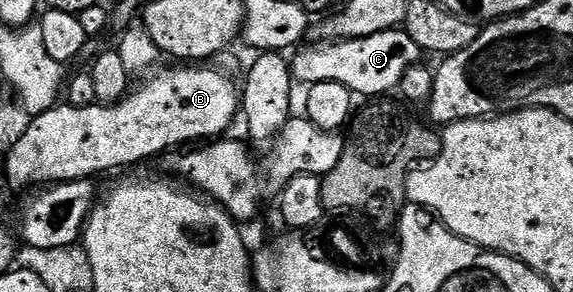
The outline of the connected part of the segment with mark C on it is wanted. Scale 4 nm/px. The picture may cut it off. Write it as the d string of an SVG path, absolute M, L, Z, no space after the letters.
M402 28L381 31L377 35L365 35L361 39L332 41L311 45L308 49L300 48L290 58L292 78L301 83L318 87L325 83L341 83L353 95L359 93L363 99L379 99L392 89L398 90L405 71L424 60L425 54Z

